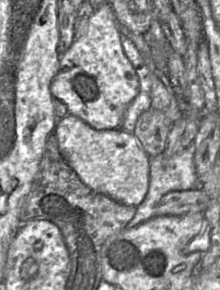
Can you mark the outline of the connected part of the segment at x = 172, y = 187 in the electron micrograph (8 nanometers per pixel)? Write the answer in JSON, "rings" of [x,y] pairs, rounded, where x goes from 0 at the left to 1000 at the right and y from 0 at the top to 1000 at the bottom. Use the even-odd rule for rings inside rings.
{"rings":[[[868,503],[786,538],[741,524],[682,541],[677,648],[659,686],[618,714],[609,748],[568,790],[618,783],[705,745],[727,686],[777,659],[905,648]]]}

